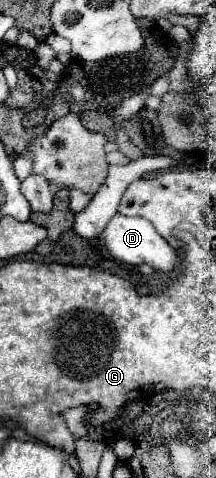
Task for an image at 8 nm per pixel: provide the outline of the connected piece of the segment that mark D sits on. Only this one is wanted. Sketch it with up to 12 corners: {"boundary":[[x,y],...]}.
{"boundary":[[116,214],[104,228],[120,262],[172,272],[178,252],[144,218]]}

